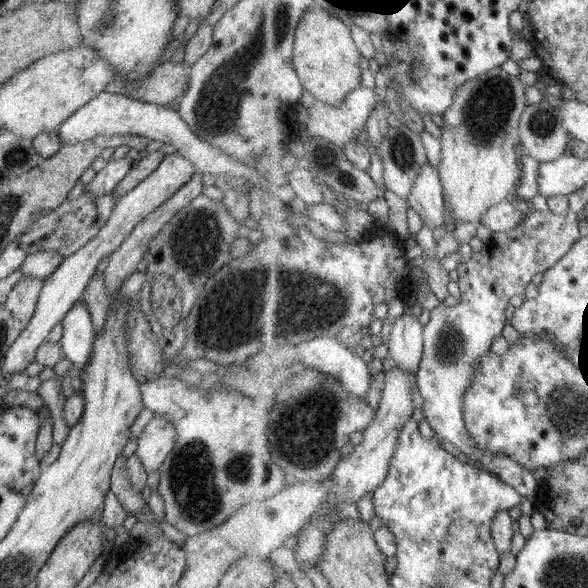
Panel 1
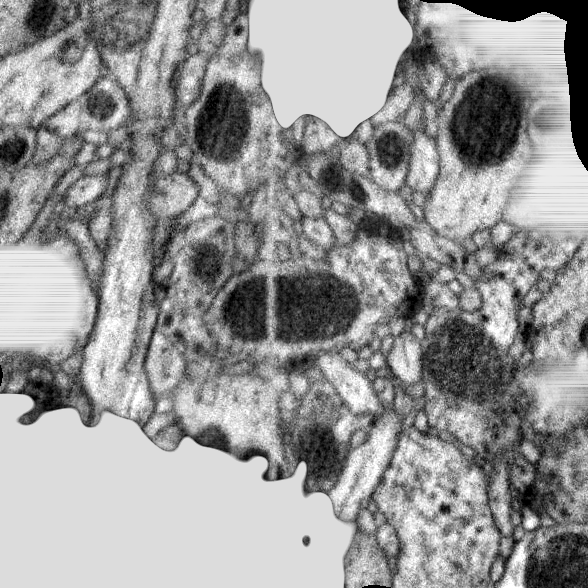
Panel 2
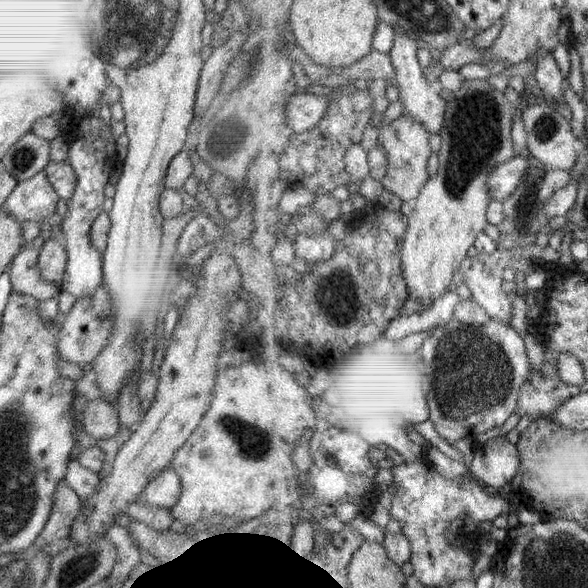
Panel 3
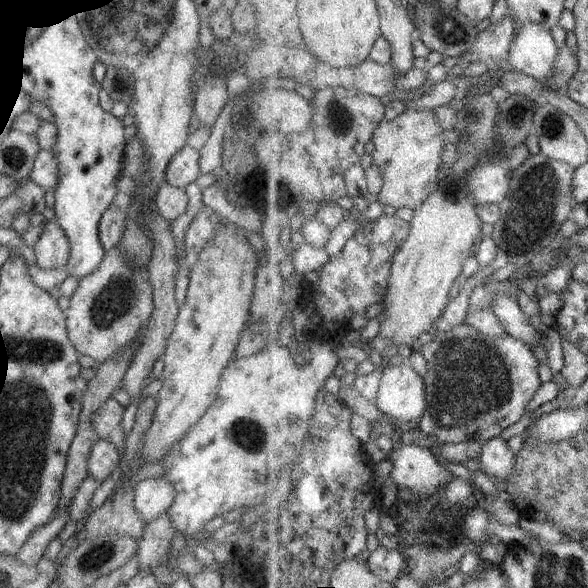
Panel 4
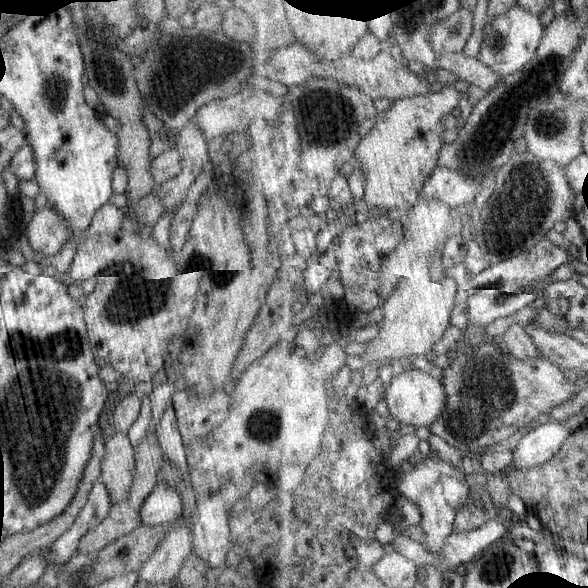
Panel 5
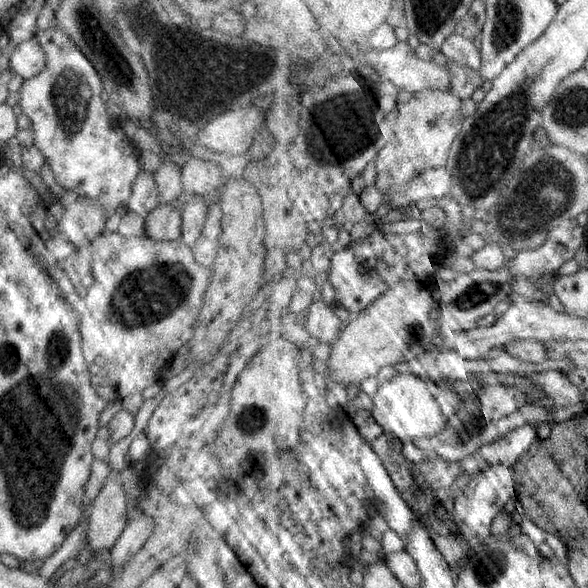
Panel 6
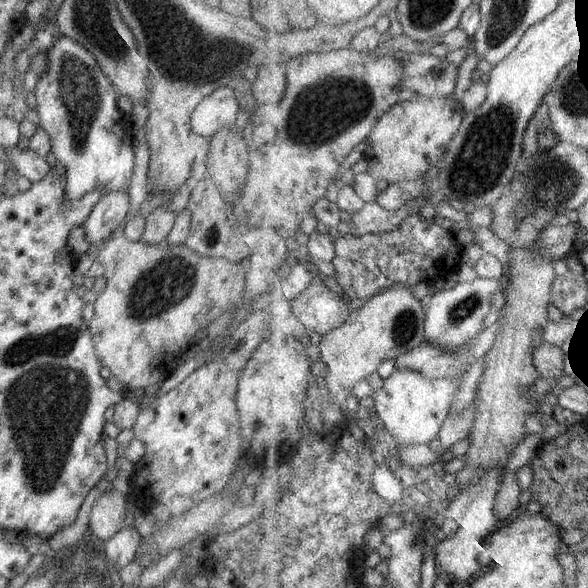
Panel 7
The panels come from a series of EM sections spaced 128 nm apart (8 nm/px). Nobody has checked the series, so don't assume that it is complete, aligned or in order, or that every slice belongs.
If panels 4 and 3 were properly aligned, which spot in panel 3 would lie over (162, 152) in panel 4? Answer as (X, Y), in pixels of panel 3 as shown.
(158, 157)

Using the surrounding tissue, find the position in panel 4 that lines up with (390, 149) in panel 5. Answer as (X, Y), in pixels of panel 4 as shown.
(403, 149)

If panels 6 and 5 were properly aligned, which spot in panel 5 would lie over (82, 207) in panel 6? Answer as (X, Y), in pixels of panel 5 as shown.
(63, 201)

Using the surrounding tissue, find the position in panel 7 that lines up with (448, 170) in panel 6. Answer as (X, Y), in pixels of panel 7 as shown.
(448, 172)

